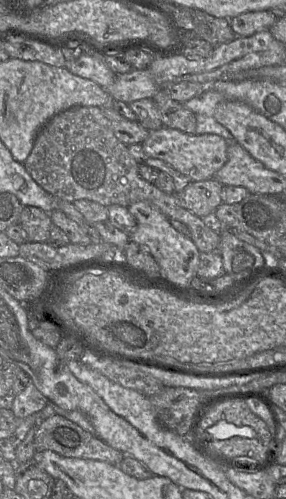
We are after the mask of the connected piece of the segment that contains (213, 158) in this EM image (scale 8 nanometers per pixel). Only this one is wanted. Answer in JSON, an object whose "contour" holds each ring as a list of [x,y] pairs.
{"contour":[[[162,126],[157,130],[151,130],[141,145],[148,156],[164,161],[192,181],[213,178],[227,161],[228,141],[212,133],[188,134],[178,129]]]}

